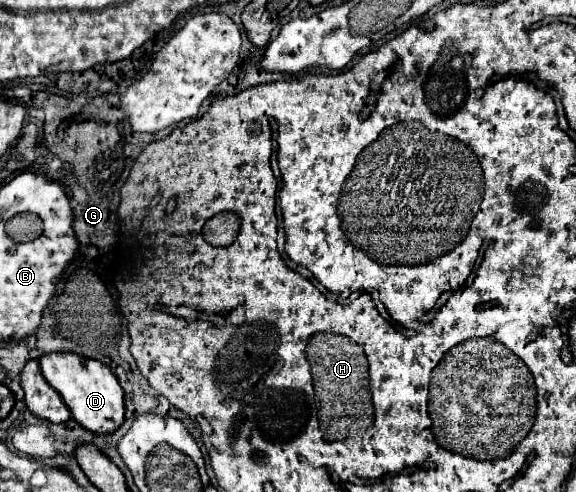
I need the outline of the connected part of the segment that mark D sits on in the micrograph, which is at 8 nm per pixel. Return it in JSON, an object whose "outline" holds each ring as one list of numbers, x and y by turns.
{"outline":[[65,351,41,355,39,365,41,365,43,377,63,397,65,405,69,407,73,419,79,425,95,433,109,433,123,423,125,419,123,417,125,413,123,389,117,377,113,375,113,371,109,369,109,365,97,359,89,359,89,357,83,357,77,353,65,353]]}

